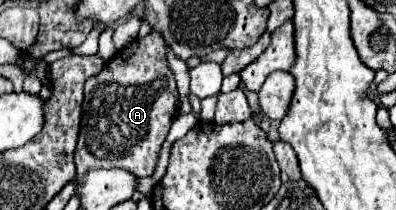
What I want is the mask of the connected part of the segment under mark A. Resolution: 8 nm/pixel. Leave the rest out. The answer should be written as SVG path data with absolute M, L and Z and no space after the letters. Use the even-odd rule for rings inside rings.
M150 32L142 40L134 40L126 48L122 48L98 76L86 80L84 88L84 106L82 106L82 124L76 146L76 172L88 172L90 168L124 168L134 176L152 176L160 146L170 130L170 124L176 116L176 80L166 62L166 42L160 32Z

